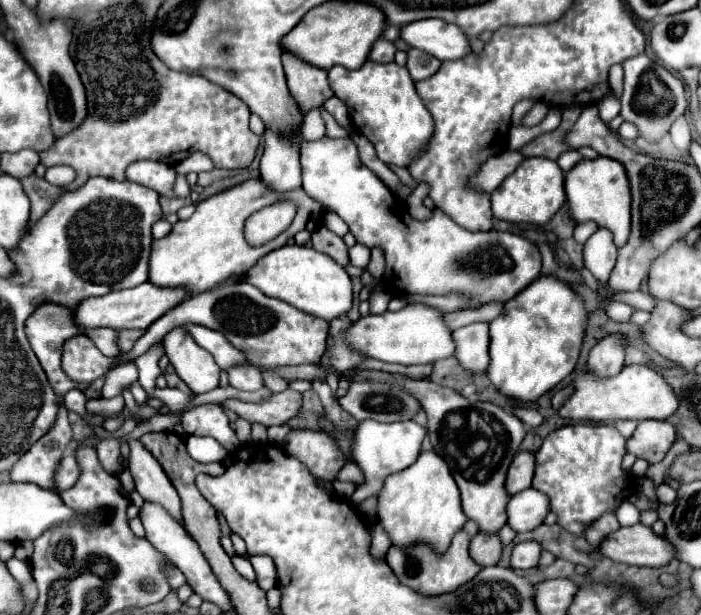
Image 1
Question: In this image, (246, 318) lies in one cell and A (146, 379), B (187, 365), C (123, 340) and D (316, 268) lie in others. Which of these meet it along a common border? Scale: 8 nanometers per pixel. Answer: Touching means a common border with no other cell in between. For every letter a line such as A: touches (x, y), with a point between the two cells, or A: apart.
A: touches (147, 350)
B: touches (170, 331)
C: touches (134, 343)
D: touches (285, 301)

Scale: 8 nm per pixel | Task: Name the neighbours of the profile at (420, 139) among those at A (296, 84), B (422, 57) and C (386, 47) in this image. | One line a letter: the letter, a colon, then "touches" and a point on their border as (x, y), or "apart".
A: touches (330, 84)
B: touches (409, 73)
C: touches (379, 61)

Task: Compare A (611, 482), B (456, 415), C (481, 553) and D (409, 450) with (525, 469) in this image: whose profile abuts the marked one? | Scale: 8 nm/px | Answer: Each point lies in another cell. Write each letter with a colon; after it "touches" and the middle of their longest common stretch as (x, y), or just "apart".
A: touches (534, 469)
B: touches (507, 473)
C: apart
D: apart

